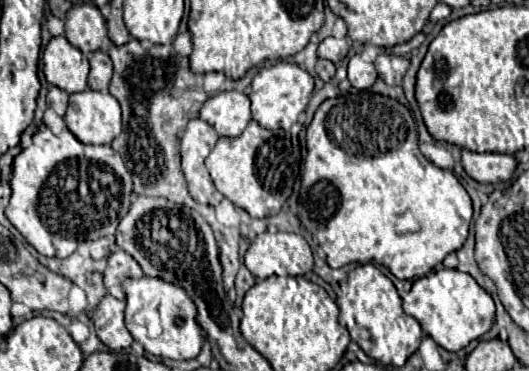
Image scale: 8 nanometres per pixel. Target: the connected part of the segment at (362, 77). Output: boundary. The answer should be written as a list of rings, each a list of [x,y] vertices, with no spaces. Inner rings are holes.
[[[354,54],[348,62],[348,80],[354,88],[366,90],[376,82],[378,74],[372,62],[366,62],[360,54]]]

